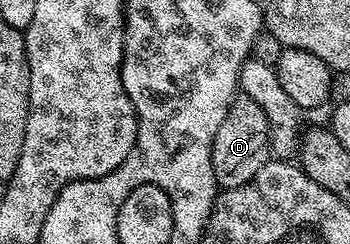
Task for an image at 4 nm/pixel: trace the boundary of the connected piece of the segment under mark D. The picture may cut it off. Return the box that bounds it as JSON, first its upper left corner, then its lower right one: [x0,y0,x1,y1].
[213,93,272,188]

